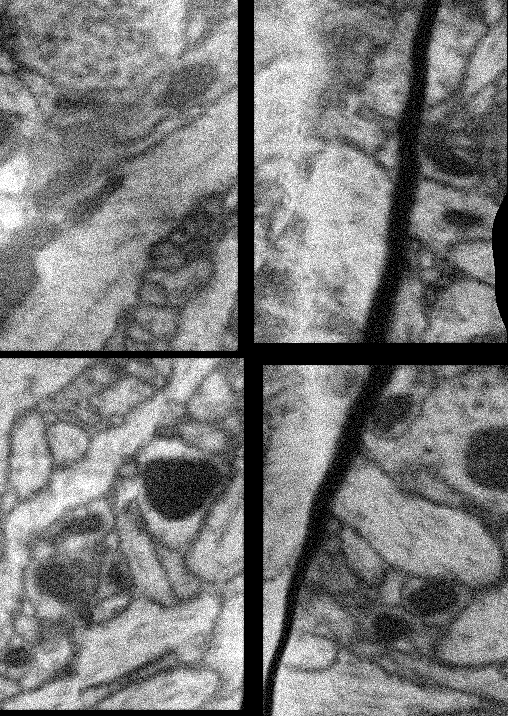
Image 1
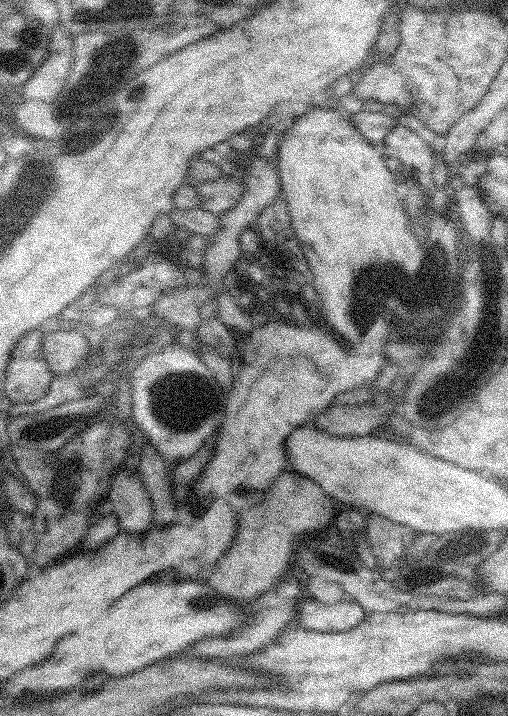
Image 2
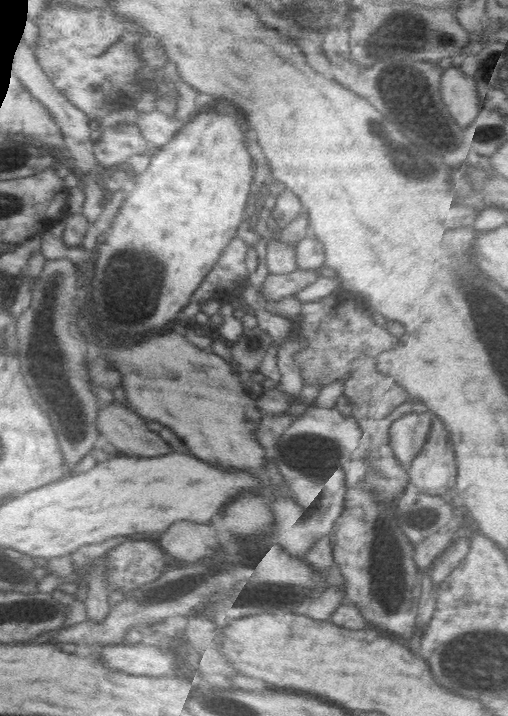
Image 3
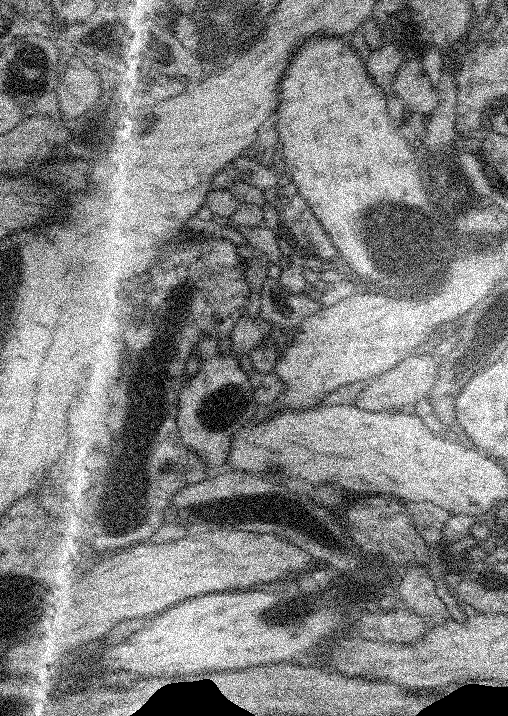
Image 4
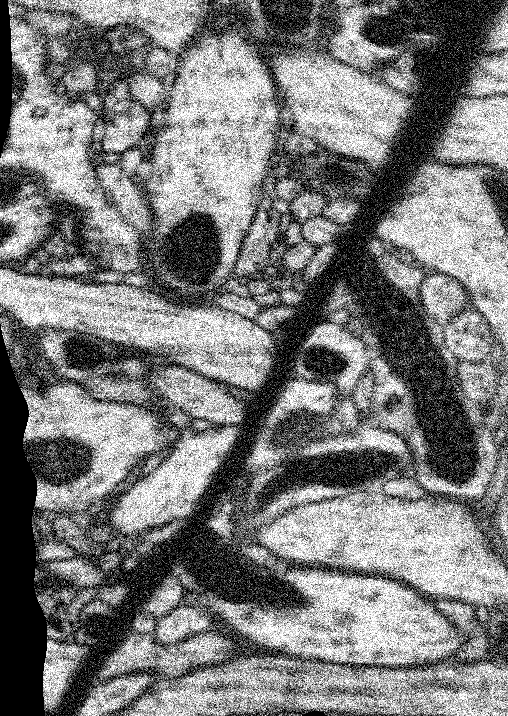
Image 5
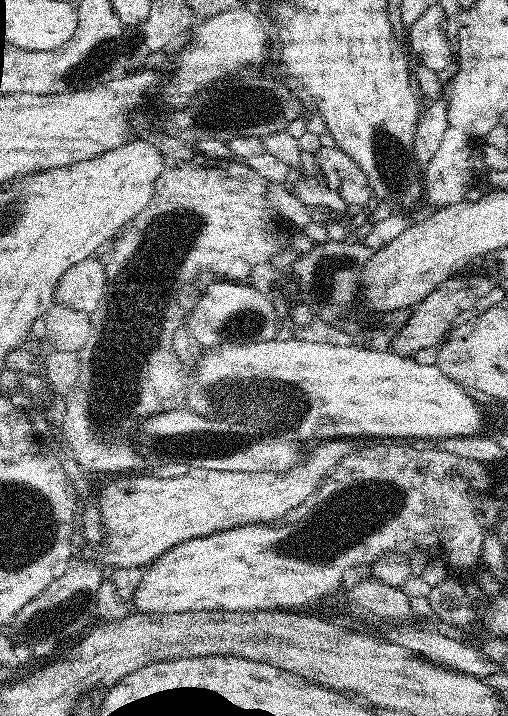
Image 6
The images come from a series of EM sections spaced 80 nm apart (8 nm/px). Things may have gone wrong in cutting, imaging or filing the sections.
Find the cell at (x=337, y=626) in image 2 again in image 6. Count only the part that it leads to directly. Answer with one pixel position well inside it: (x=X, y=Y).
(x=387, y=601)

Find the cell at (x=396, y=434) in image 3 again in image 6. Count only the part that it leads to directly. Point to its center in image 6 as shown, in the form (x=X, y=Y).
(x=83, y=285)

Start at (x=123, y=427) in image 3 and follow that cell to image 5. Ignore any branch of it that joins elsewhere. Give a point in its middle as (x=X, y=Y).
(x=203, y=398)

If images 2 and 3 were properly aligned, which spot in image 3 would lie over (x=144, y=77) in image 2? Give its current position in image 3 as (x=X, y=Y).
(x=373, y=110)

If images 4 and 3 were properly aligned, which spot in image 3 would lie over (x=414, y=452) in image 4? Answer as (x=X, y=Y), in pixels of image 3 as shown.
(x=96, y=494)

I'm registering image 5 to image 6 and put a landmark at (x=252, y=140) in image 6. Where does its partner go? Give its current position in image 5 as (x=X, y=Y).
(x=326, y=208)

